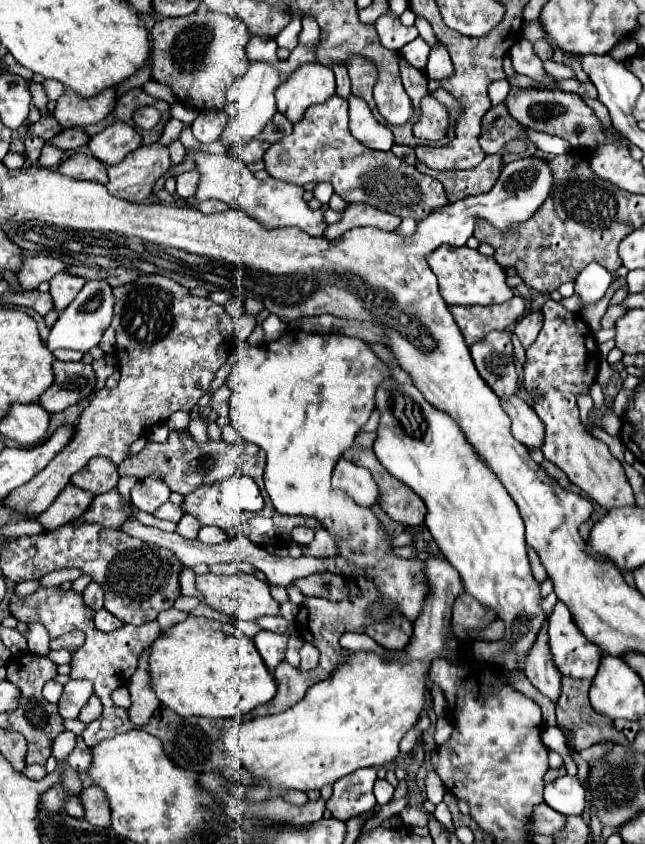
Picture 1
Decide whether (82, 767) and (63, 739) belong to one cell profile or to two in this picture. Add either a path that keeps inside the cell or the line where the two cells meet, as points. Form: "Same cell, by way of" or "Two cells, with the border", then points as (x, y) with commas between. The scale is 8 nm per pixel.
Two cells, with the border (63, 764), (64, 761), (69, 757), (69, 754), (71, 754), (71, 752), (75, 749), (76, 736)

